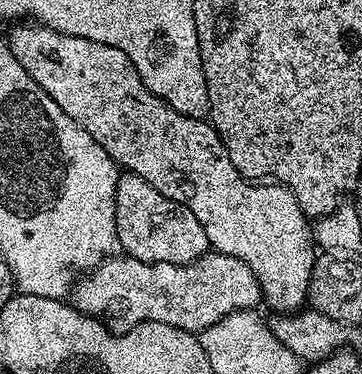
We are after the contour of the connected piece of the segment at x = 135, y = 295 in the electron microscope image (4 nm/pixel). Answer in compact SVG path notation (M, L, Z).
M209 252L203 258L186 266L170 263L150 264L127 256L114 256L101 262L91 271L90 276L81 277L77 281L70 295L70 304L81 314L103 316L105 319L121 318L128 328L138 325L139 322L157 322L199 332L218 324L220 320L238 310L252 310L255 302L259 303L261 298L260 282L247 262L229 254Z

